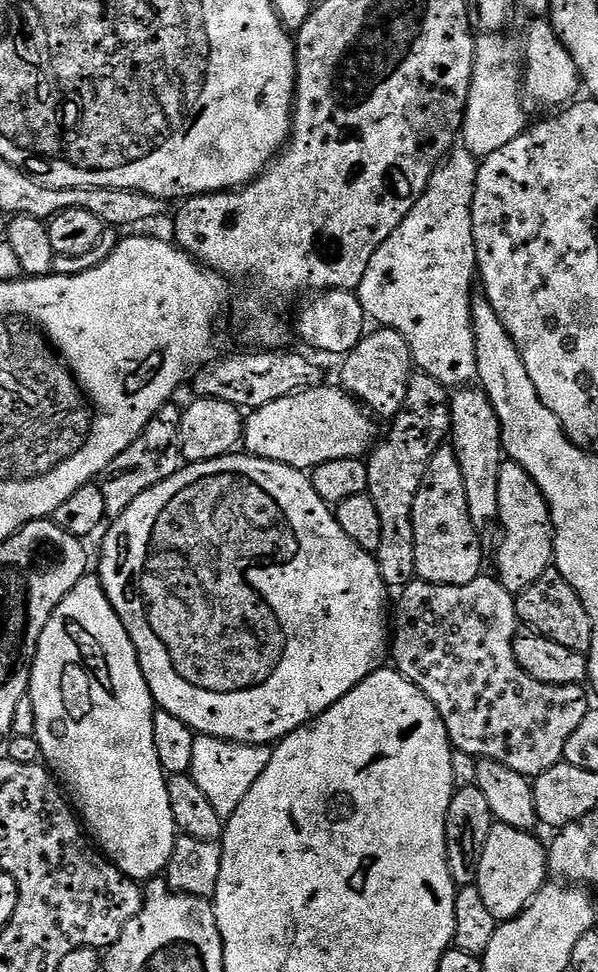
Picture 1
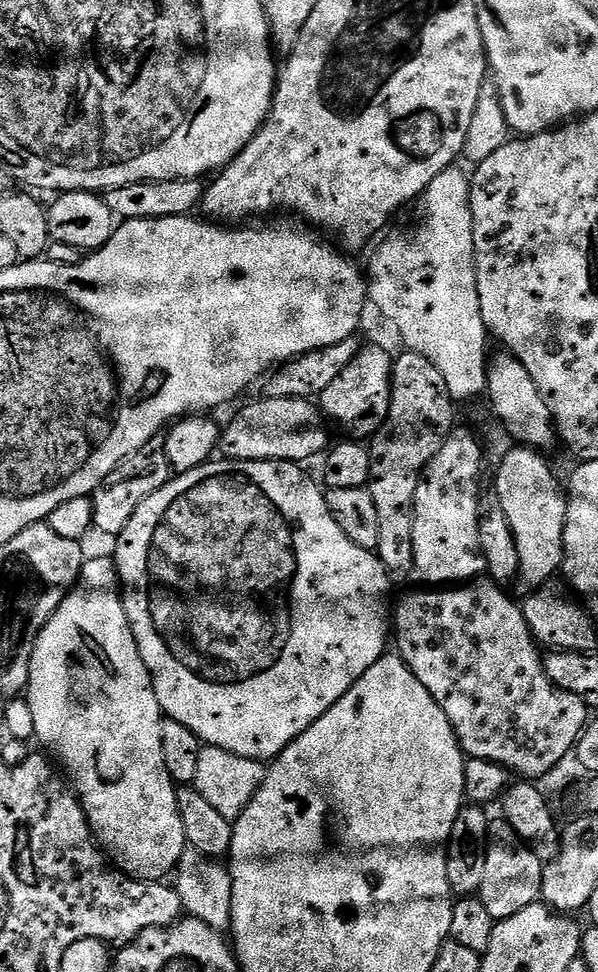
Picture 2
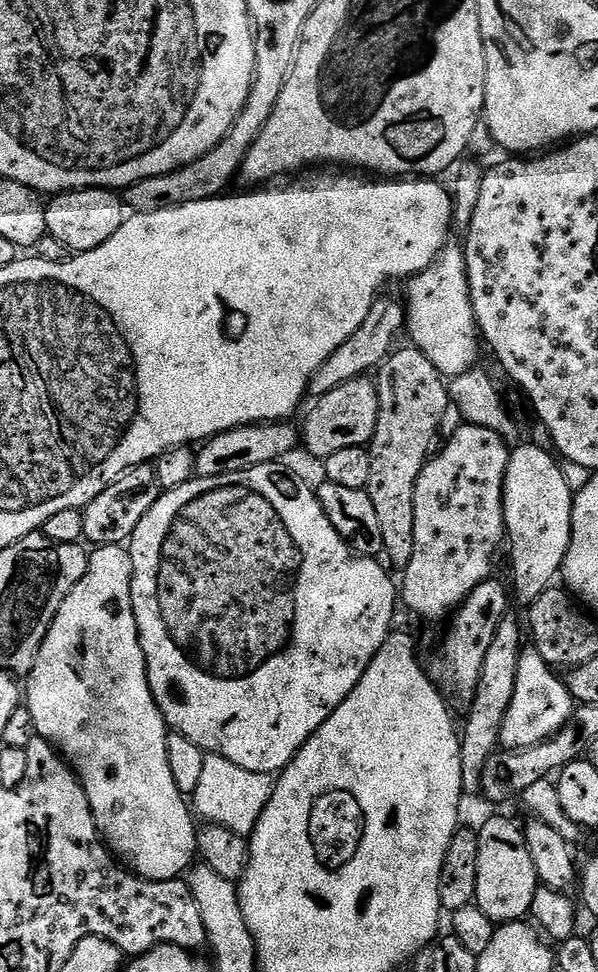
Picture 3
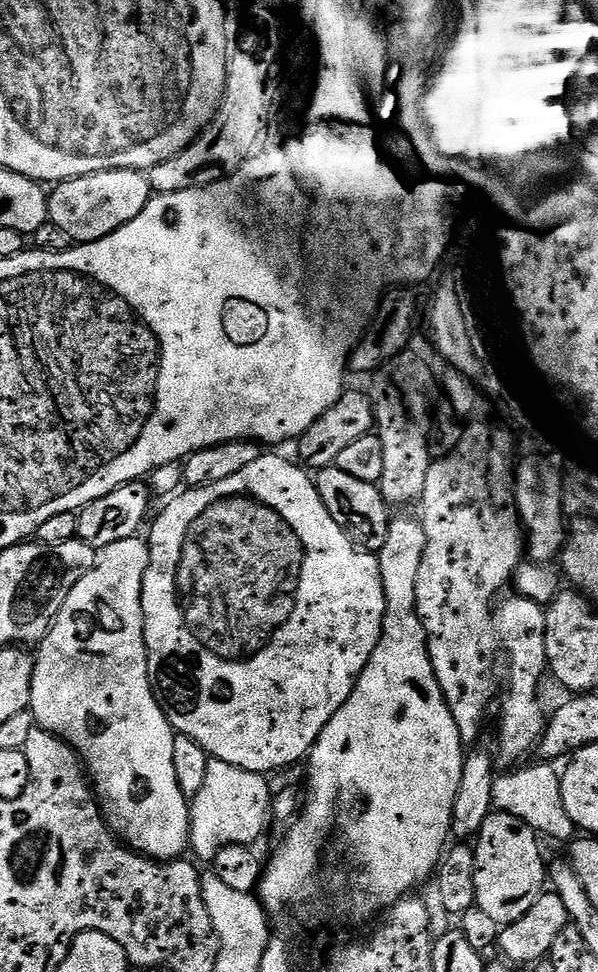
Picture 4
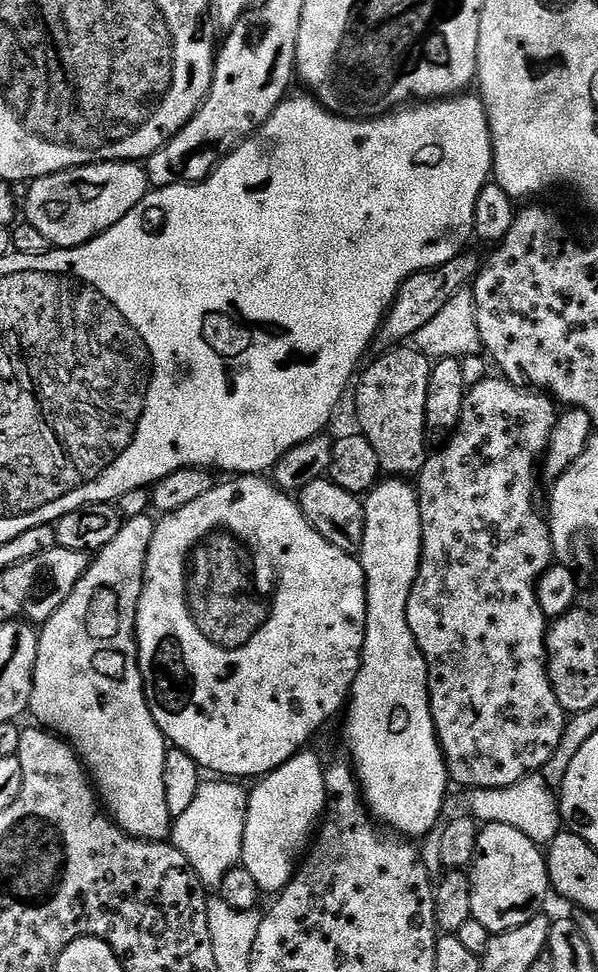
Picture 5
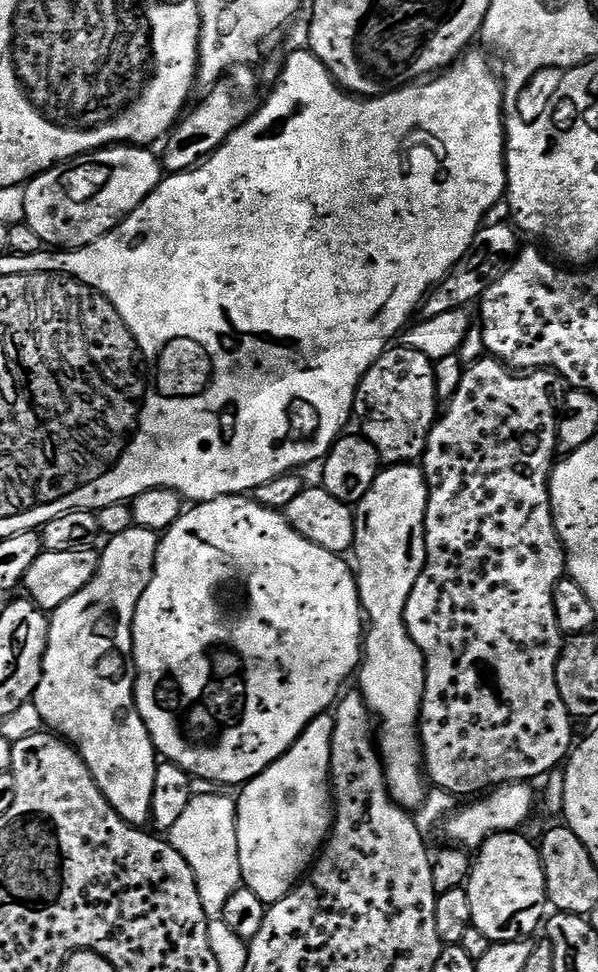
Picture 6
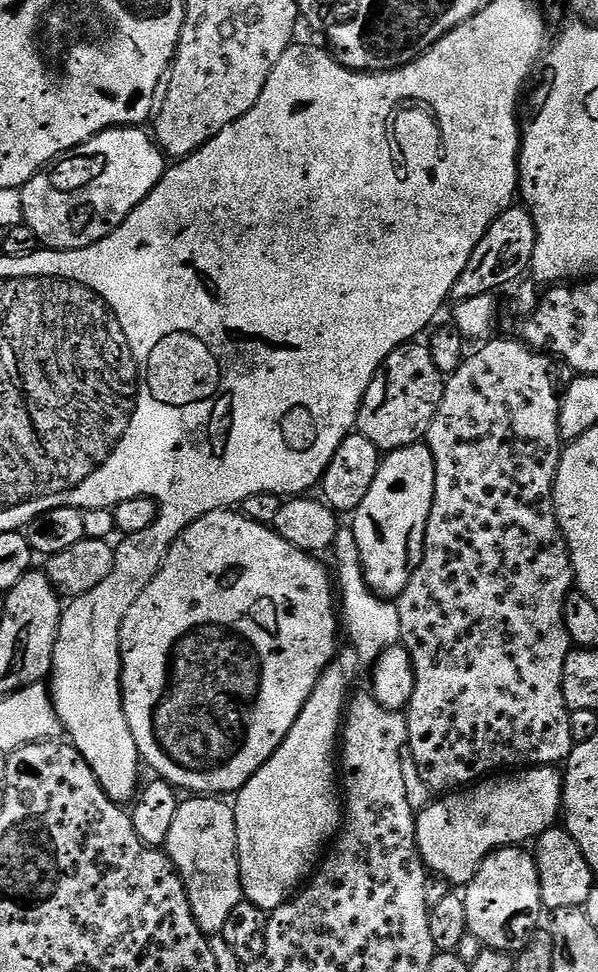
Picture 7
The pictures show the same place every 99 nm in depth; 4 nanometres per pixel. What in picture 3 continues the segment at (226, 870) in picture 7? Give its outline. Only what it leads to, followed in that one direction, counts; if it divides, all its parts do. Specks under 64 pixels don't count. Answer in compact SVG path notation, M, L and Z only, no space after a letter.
M208 754L202 762L198 790L192 792L190 804L201 821L226 826L226 830L234 830L234 834L247 838L254 826L258 826L258 818L262 818L262 810L266 810L270 802L273 787L274 780L269 773L242 770L242 766L234 766L230 758Z

